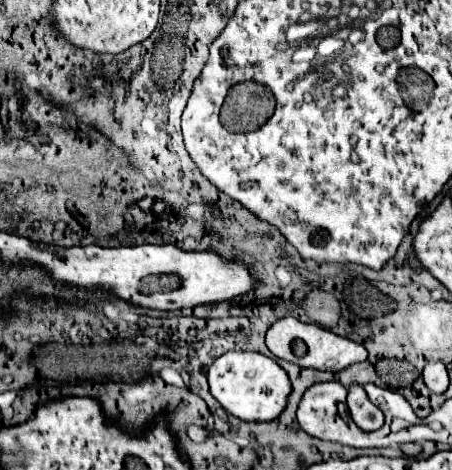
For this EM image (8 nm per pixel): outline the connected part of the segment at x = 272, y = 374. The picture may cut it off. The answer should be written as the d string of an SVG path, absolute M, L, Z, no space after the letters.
M229 351L215 359L211 367L219 367L219 403L229 415L241 421L265 423L285 411L291 385L287 373L273 359L253 351Z

